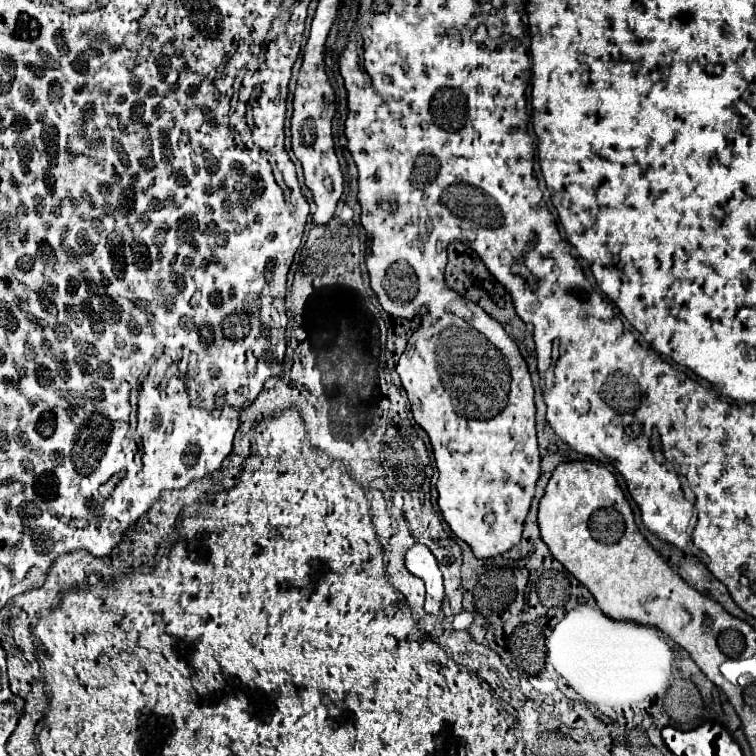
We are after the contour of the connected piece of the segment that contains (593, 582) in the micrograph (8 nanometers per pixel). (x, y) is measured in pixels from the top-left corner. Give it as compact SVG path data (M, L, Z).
M563 462L555 468L545 496L539 502L539 530L541 538L547 544L549 552L593 594L597 606L615 620L633 620L639 624L651 624L663 630L669 638L673 638L679 646L683 646L701 672L717 684L717 660L737 658L743 654L749 644L749 624L731 616L721 604L699 594L691 588L667 562L651 548L651 544L639 532L633 510L619 488L615 476L595 464L595 462Z

